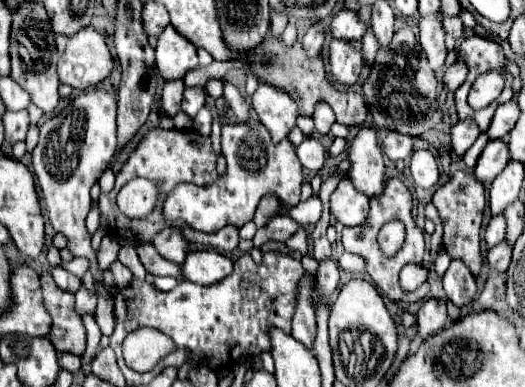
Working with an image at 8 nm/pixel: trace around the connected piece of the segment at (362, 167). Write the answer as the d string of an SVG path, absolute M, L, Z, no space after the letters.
M360 126L356 138L346 152L346 158L350 162L348 174L356 190L368 196L378 196L386 182L386 176L378 134L372 126Z

